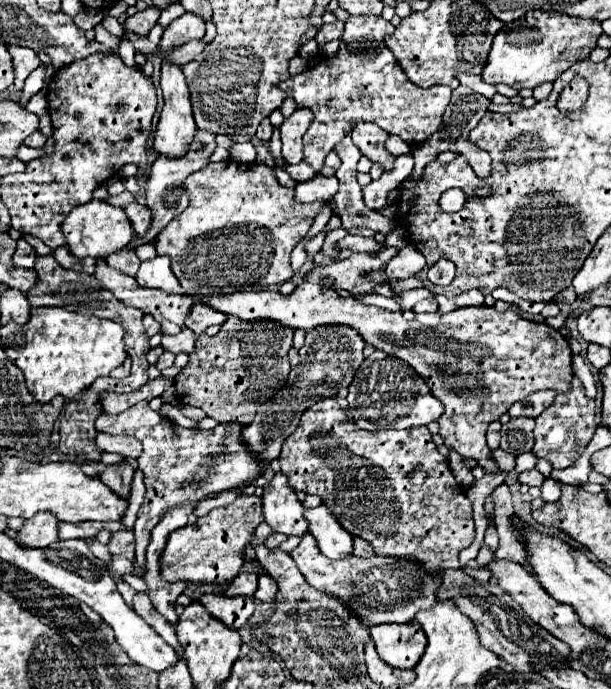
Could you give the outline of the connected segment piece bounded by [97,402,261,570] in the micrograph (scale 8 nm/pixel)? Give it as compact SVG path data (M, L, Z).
M141 402L117 416L101 414L97 418L97 430L135 436L143 444L143 452L137 458L137 464L145 474L147 494L133 528L135 560L141 570L145 570L145 548L149 544L151 530L159 524L159 520L171 506L195 504L209 498L211 494L253 484L261 474L259 456L251 452L249 446L241 440L241 432L245 430L245 426L239 426L237 436L235 426L231 424L219 424L213 430L189 430L151 410L149 402Z

